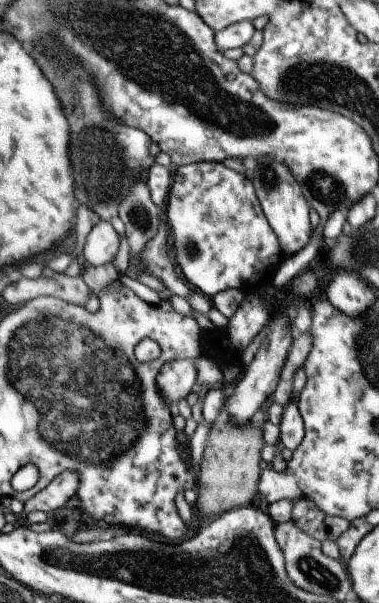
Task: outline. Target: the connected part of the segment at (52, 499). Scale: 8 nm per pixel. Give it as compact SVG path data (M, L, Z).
M77 471L62 472L48 487L25 501L25 512L52 513L64 507L70 501L70 497L77 495L80 484L81 477Z

